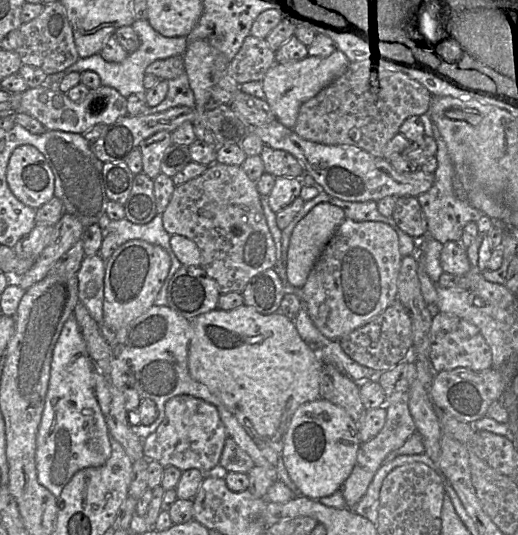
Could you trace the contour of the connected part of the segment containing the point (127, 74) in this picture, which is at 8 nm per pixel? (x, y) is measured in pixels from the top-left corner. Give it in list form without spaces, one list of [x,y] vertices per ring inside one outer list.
[[[147,19],[136,20],[132,24],[132,27],[139,37],[140,45],[136,51],[129,53],[122,62],[107,62],[101,57],[100,53],[87,58],[79,58],[77,62],[64,71],[48,75],[41,86],[49,87],[50,84],[60,84],[61,80],[71,72],[77,71],[82,73],[83,71],[91,70],[99,75],[102,85],[116,89],[126,98],[128,98],[131,94],[136,94],[140,100],[146,101],[146,89],[144,87],[146,68],[155,60],[183,55],[188,46],[188,41],[185,36],[165,37],[161,35],[151,27]]]

